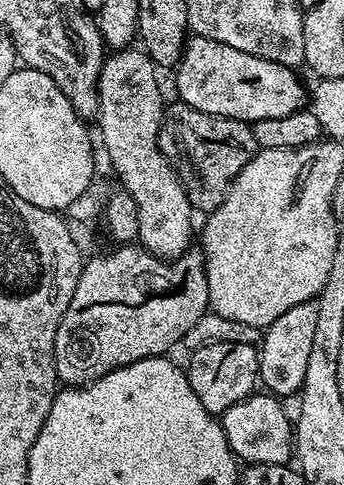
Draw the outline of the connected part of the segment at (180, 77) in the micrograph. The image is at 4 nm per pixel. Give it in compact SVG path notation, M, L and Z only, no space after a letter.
M194 36L187 41L186 51L173 74L177 97L187 106L247 124L272 120L272 116L288 116L303 109L308 102L307 87L302 87L291 67L240 52L240 48L228 48L228 44L207 38Z

